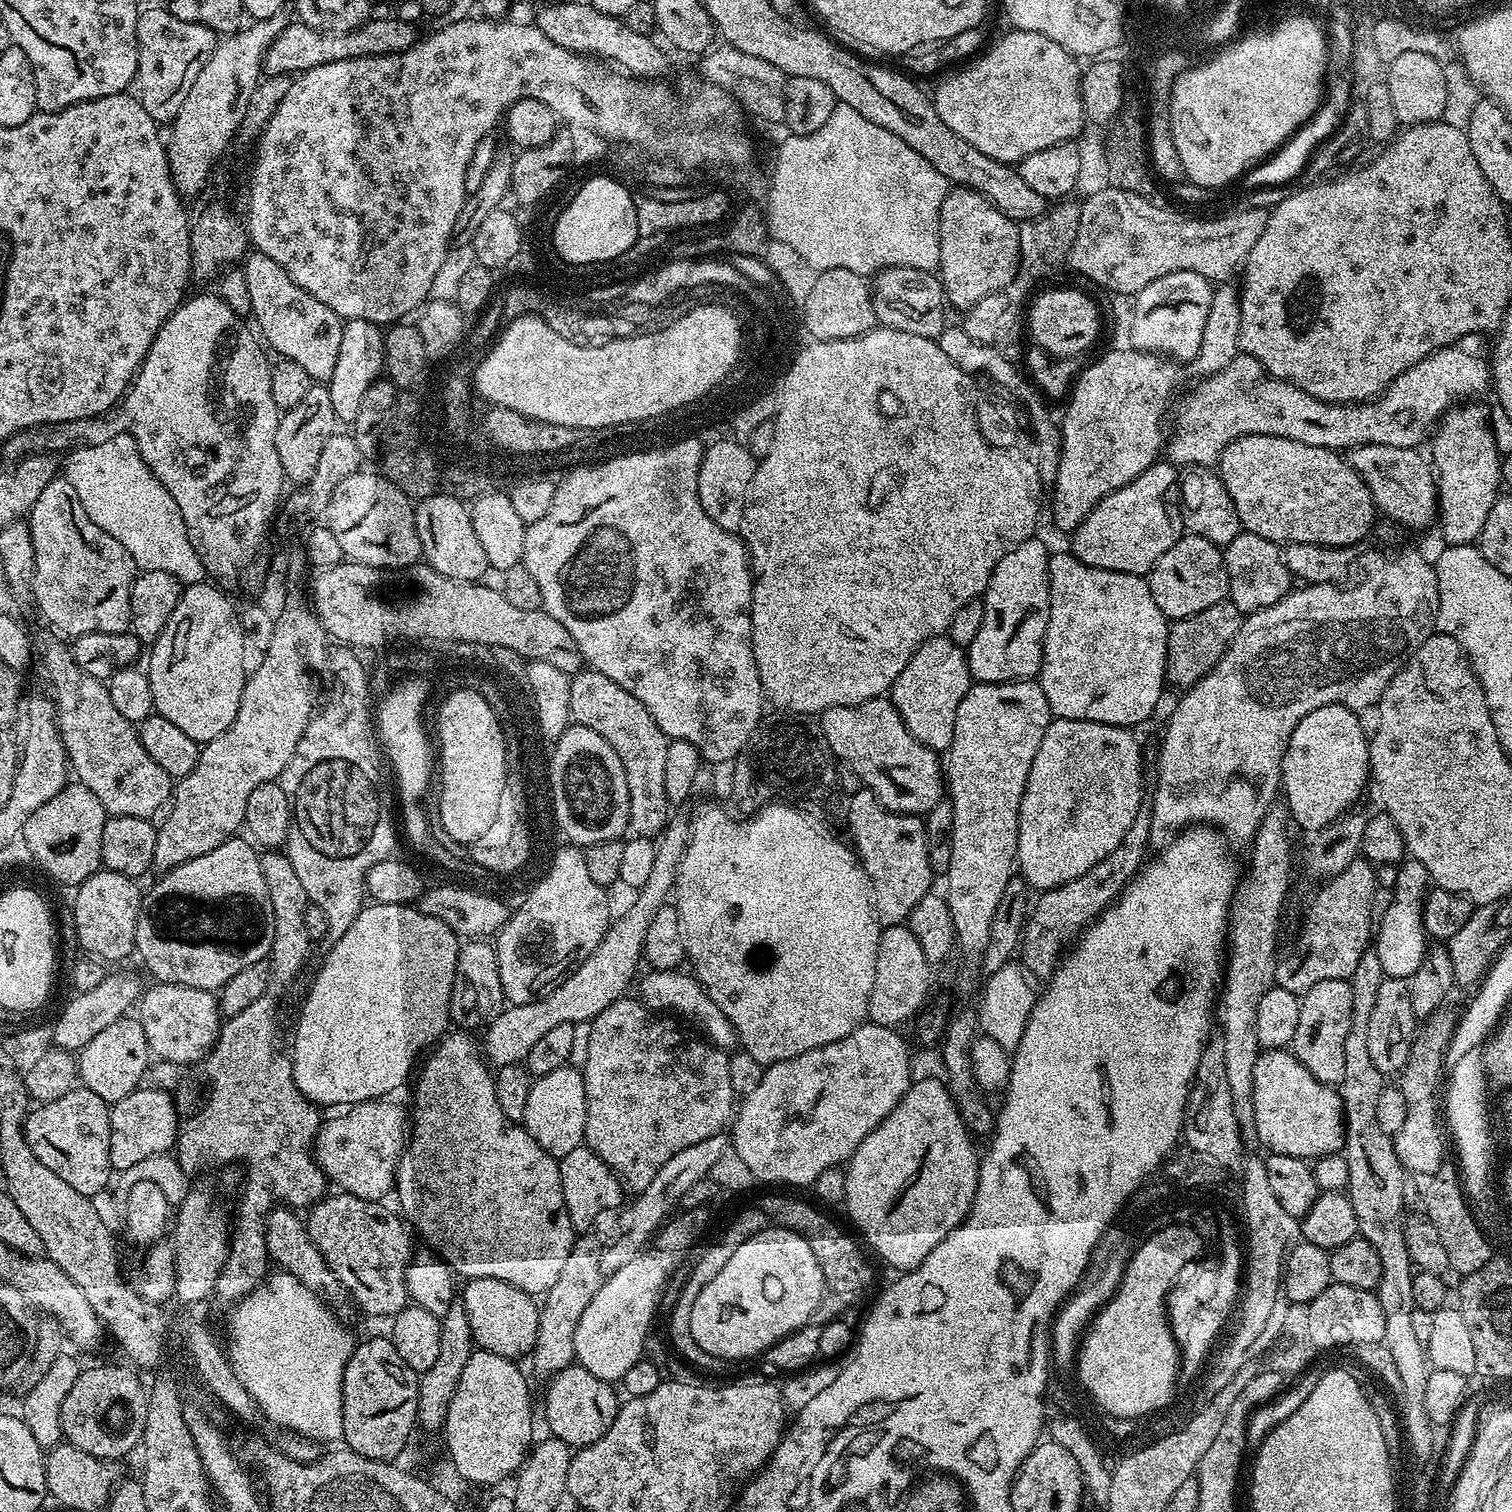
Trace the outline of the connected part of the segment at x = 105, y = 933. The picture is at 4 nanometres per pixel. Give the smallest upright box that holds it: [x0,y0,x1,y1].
[72,870,142,962]

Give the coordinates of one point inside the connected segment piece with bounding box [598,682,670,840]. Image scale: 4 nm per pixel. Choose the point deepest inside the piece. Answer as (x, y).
(641, 745)

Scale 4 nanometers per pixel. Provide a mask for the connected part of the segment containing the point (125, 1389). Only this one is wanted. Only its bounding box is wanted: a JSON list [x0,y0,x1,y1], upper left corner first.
[60,1364,149,1462]

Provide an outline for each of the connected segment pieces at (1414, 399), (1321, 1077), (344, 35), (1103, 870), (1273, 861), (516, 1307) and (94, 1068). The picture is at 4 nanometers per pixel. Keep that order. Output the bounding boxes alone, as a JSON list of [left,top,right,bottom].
[[1166,346,1489,466],[1290,980,1352,1086],[264,18,418,75],[1018,810,1152,982],[1220,802,1292,1120],[462,1278,540,1358],[78,1015,150,1106]]

